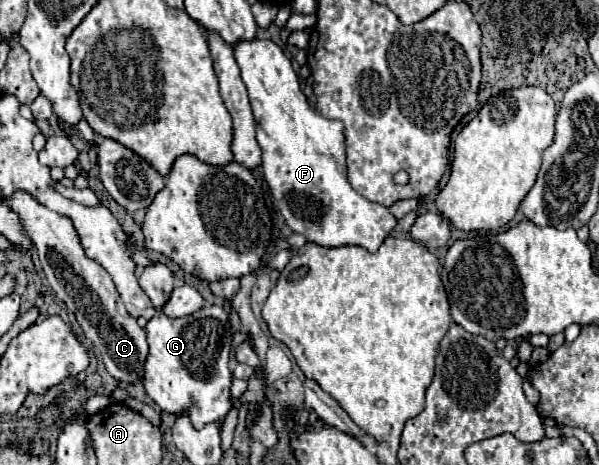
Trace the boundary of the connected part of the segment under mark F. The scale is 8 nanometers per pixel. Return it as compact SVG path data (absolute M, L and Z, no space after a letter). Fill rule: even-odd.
M251 39L251 41L235 41L233 55L241 69L243 83L249 93L249 103L253 109L253 117L257 123L257 141L263 149L263 175L269 183L275 203L285 217L287 225L303 235L307 241L313 241L323 247L341 247L341 245L359 245L367 251L377 251L379 245L389 237L397 219L389 213L387 207L379 203L371 203L361 197L347 181L345 175L345 133L343 123L321 117L315 109L309 107L301 87L297 73L291 67L291 61L285 57L279 45L267 39Z

